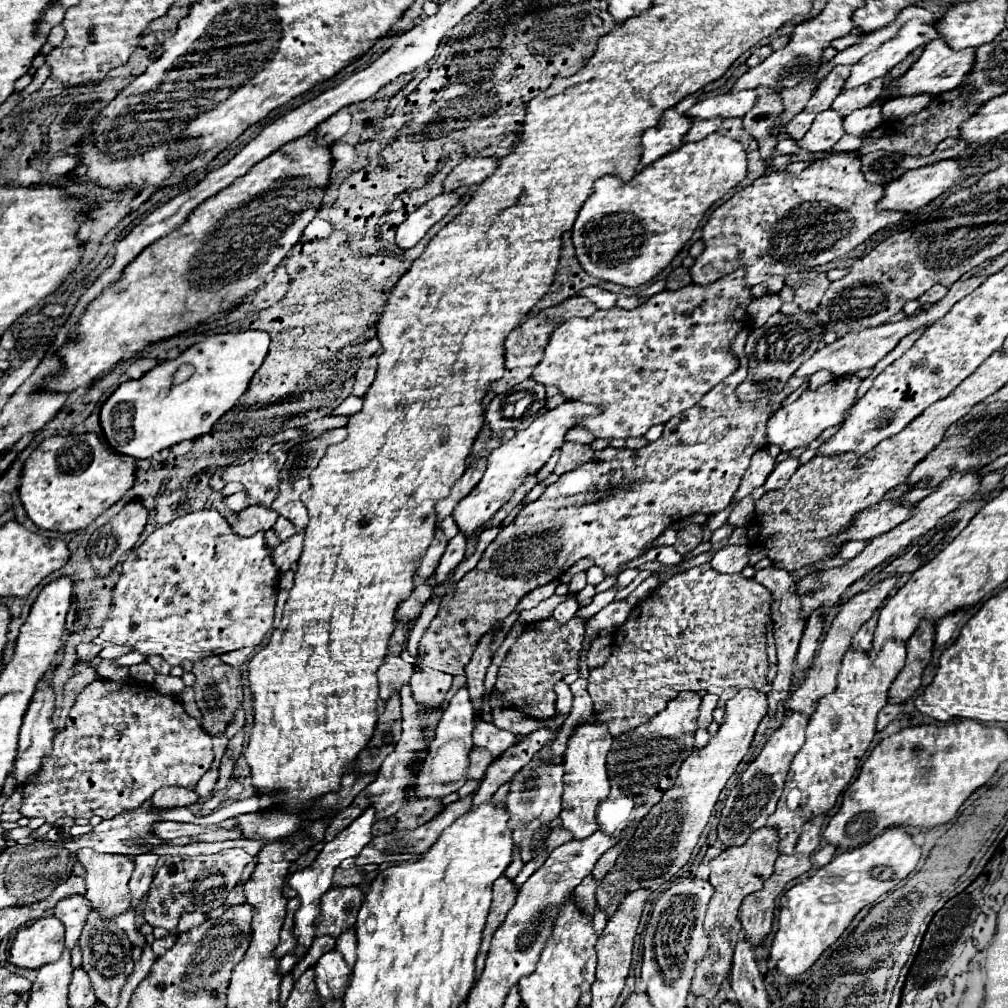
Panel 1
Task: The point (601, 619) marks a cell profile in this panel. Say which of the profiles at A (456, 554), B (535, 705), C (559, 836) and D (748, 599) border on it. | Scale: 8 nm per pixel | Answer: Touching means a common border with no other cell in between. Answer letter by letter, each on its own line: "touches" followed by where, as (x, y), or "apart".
A: apart
B: touches (584, 635)
C: apart
D: touches (624, 621)

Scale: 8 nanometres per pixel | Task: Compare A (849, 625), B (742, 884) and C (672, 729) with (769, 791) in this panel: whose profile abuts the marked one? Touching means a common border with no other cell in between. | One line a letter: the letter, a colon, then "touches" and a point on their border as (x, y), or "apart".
A: touches (798, 711)
B: touches (747, 837)
C: apart

